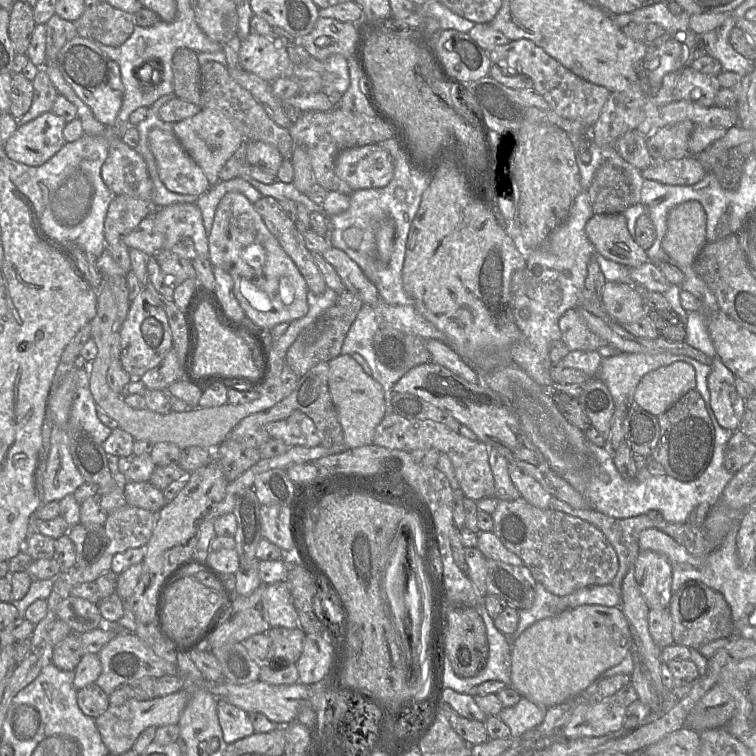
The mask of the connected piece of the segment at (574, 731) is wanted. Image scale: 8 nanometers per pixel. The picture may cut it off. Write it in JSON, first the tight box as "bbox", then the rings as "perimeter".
{"bbox":[561,682,637,738],"perimeter":[[[630,682],[600,702],[581,704],[561,728],[561,734],[565,738],[578,738],[618,731],[623,727],[628,706],[637,699],[637,692]]]}

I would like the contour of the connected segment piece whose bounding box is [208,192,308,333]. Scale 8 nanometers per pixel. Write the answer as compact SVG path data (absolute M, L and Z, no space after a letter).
M228 192L220 200L208 235L208 258L213 267L223 269L231 276L233 292L246 319L261 333L307 314L308 287L305 279L243 194Z

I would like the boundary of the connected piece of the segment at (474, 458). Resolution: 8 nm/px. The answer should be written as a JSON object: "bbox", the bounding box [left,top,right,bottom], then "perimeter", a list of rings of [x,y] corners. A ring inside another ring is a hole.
{"bbox":[373,411,494,501],"perimeter":[[[393,411],[385,415],[376,427],[373,444],[407,452],[435,448],[450,459],[465,497],[477,501],[494,496],[494,477],[489,463],[488,445],[480,440],[470,440],[442,423],[429,419],[410,420]]]}

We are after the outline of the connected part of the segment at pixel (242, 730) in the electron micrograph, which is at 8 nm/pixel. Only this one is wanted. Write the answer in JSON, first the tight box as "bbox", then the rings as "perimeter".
{"bbox":[217,699,254,744],"perimeter":[[[217,699],[217,716],[226,744],[250,736],[254,733],[248,712]]]}

